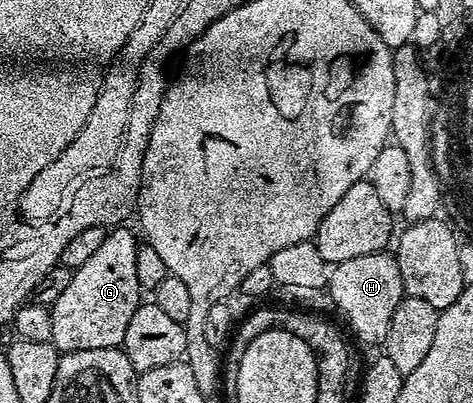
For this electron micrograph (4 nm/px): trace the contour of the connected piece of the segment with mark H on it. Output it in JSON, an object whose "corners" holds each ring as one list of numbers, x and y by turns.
{"corners":[[391,251,362,254,362,258,349,258,348,261,335,265,328,277,327,295,332,295,338,311,344,315,346,323,352,327,352,332,364,344,379,345,390,330,390,318,394,318,394,310,398,310,400,301,406,293,402,286,402,270,398,270,398,262]]}

